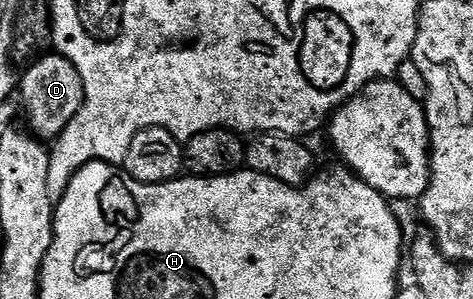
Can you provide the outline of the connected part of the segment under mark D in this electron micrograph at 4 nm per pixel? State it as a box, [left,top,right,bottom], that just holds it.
[17,54,84,141]

